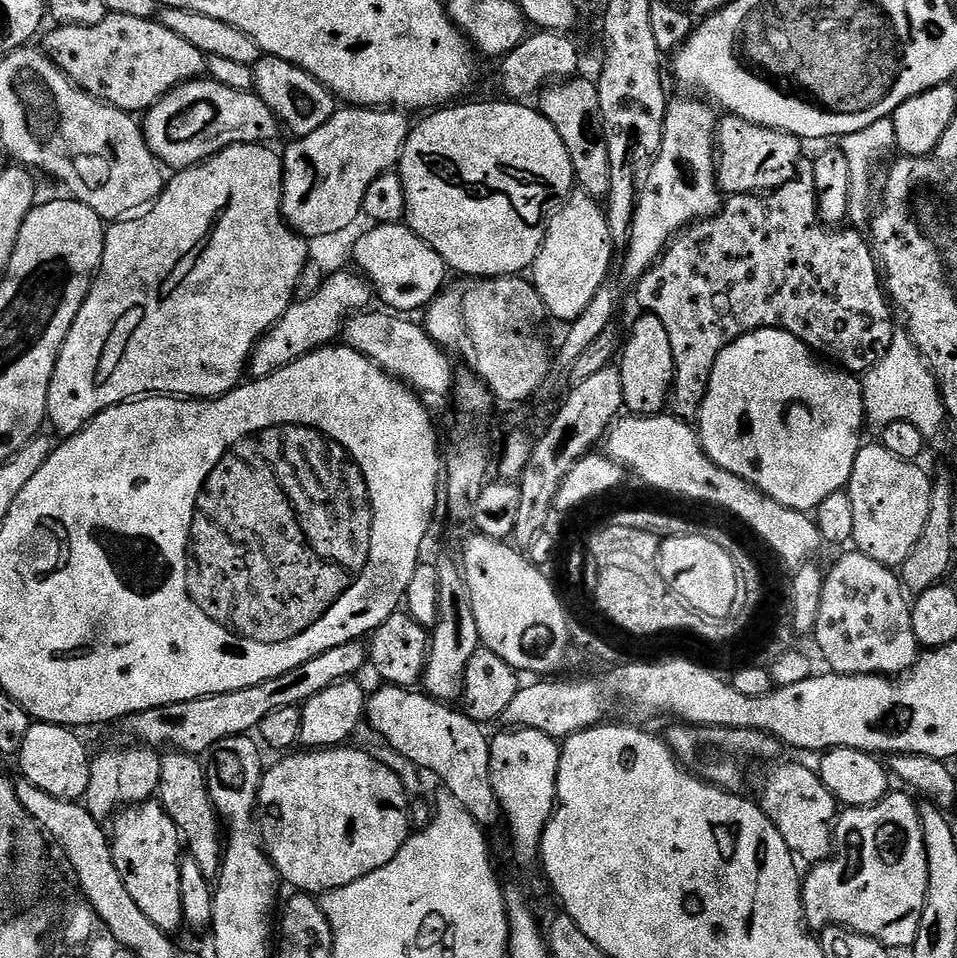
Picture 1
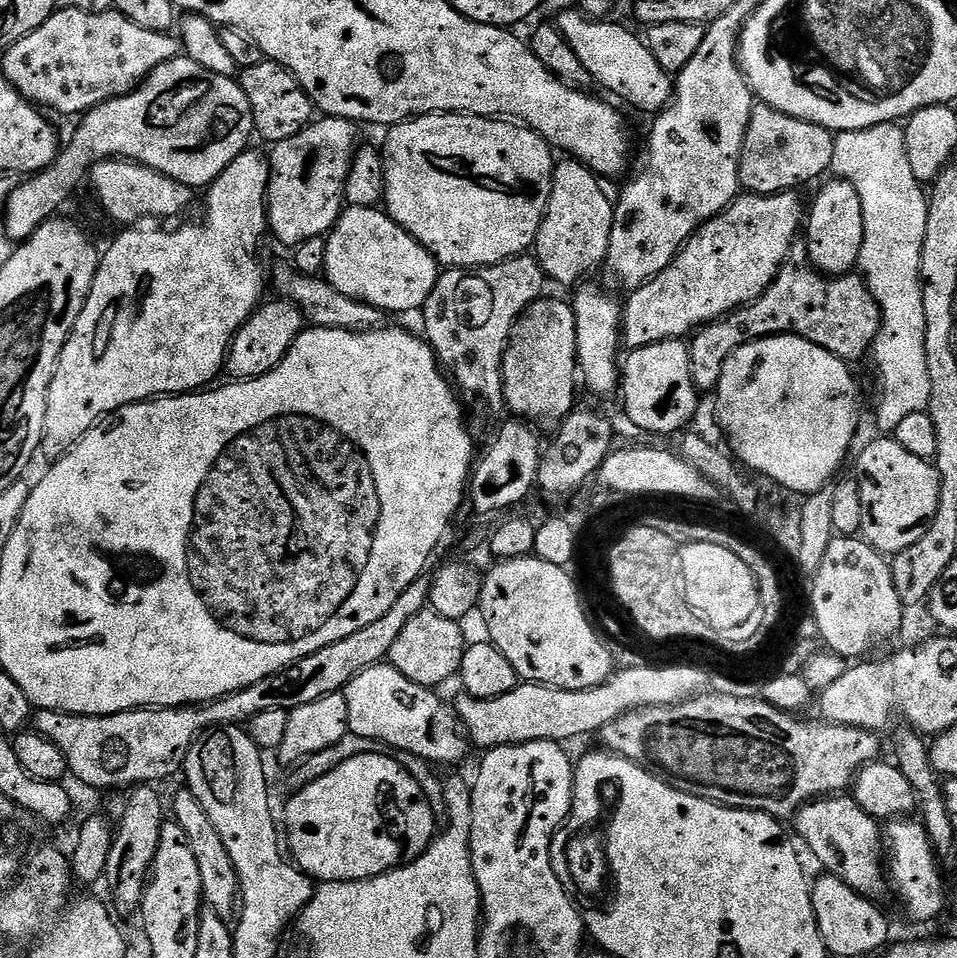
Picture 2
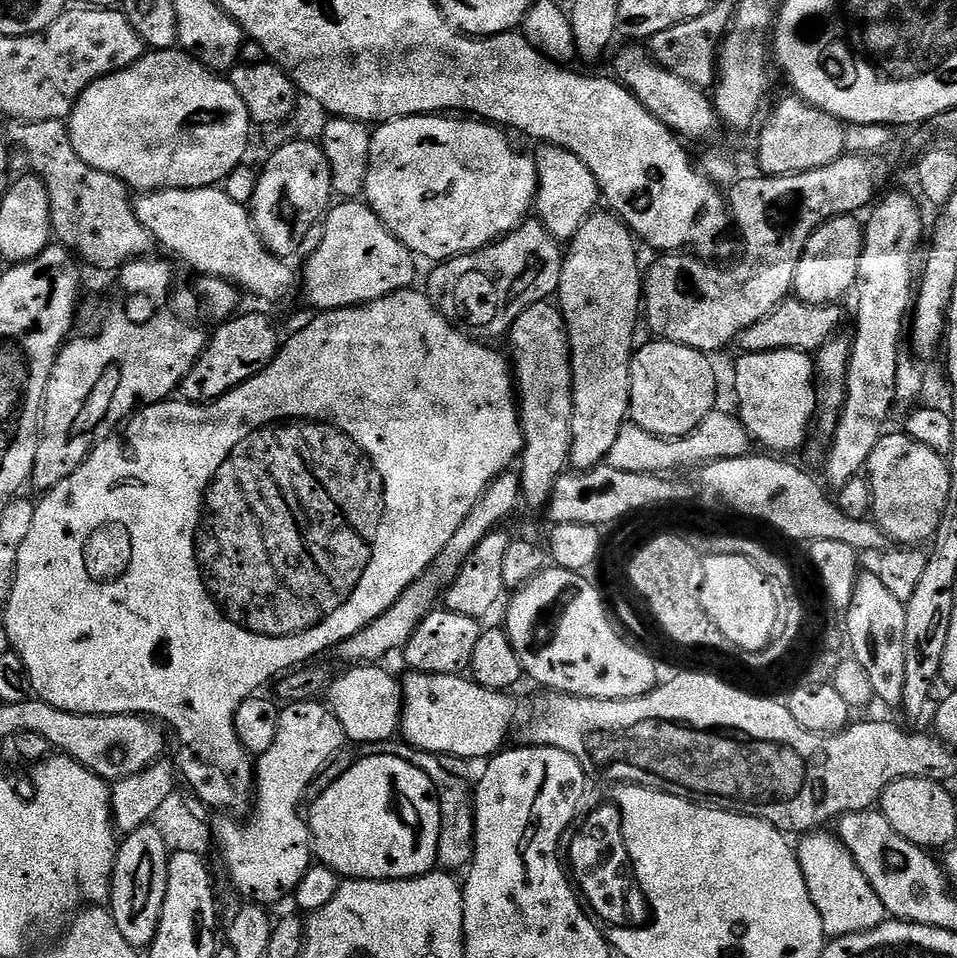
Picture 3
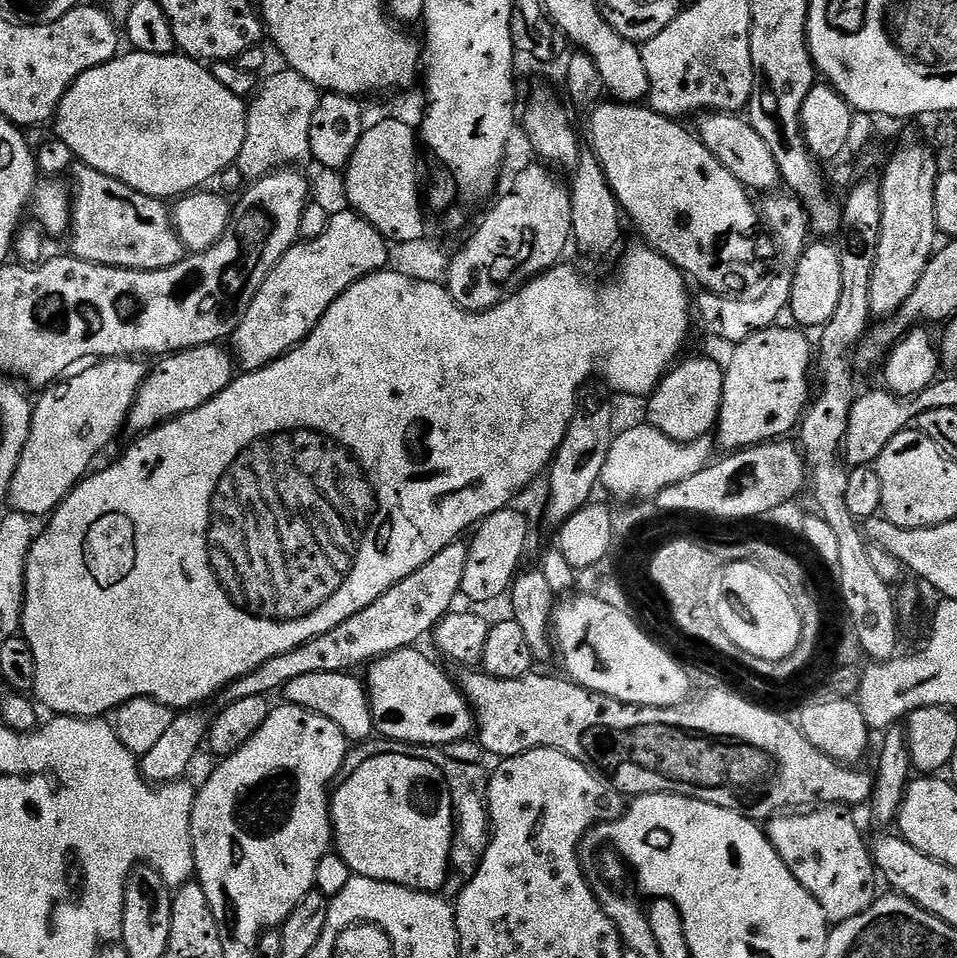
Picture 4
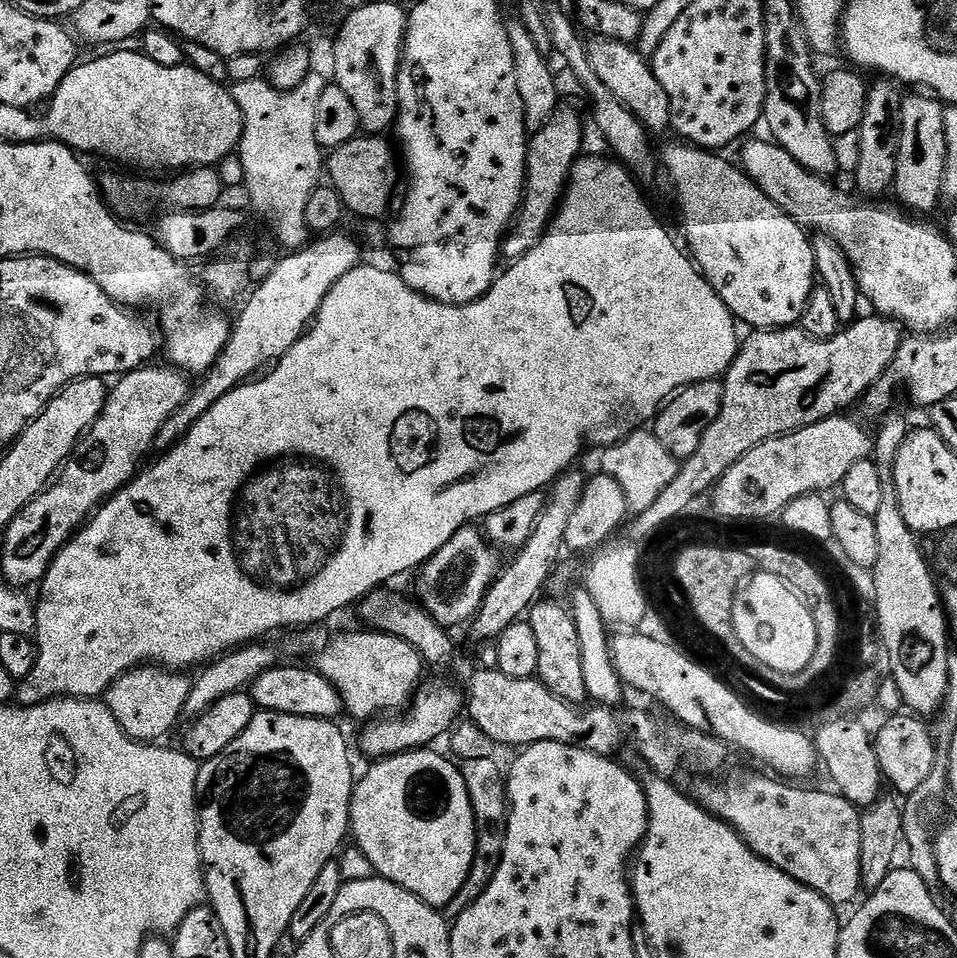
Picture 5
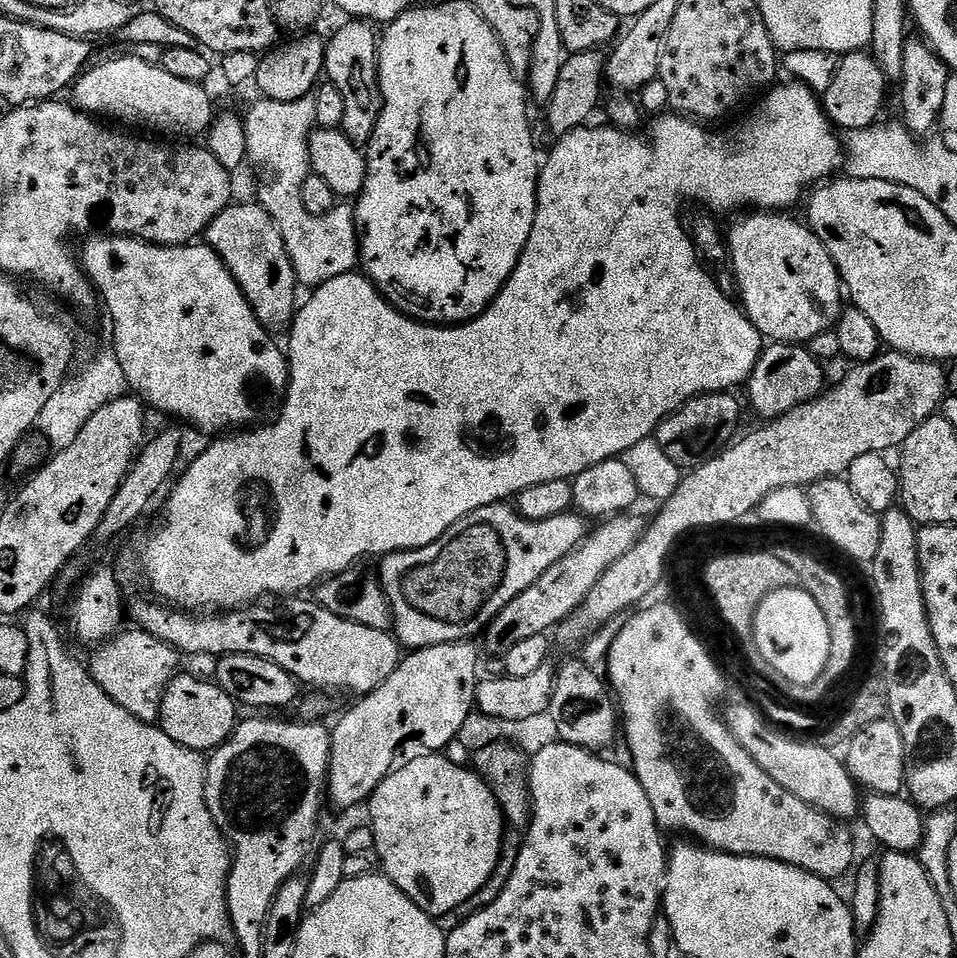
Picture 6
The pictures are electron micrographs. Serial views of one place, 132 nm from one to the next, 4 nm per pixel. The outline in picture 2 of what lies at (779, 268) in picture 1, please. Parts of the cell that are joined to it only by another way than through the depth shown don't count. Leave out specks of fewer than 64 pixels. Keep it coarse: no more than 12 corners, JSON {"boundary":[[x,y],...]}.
{"boundary":[[796,246],[753,304],[688,344],[701,393],[734,350],[801,336],[871,353],[880,304],[863,275],[825,276]]}

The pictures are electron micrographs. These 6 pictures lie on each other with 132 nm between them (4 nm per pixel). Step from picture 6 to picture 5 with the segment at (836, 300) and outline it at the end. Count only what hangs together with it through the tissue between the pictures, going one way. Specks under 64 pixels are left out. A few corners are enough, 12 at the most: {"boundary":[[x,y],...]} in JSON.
{"boundary":[[665,146],[691,259],[749,329],[799,325],[805,225],[735,163]]}

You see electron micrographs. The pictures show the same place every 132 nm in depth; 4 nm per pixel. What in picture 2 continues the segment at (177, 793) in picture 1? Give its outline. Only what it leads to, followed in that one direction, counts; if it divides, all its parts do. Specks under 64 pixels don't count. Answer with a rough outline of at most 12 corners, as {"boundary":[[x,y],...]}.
{"boundary":[[181,790],[170,816],[198,858],[204,904],[223,918],[238,908],[230,853],[202,802]]}

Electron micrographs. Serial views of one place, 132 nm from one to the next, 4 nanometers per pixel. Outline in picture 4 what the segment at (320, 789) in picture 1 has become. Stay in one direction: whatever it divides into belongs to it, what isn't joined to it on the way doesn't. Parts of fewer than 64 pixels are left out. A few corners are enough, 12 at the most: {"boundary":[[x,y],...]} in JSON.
{"boundary":[[382,754],[330,796],[354,876],[439,893],[454,817],[442,770]]}

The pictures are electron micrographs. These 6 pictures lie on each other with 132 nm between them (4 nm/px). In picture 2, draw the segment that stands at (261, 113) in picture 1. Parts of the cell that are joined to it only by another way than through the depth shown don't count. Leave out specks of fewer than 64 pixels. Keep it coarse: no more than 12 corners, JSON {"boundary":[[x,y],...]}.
{"boundary":[[183,54],[83,113],[2,210],[25,242],[101,160],[204,190],[249,147],[250,102]]}

